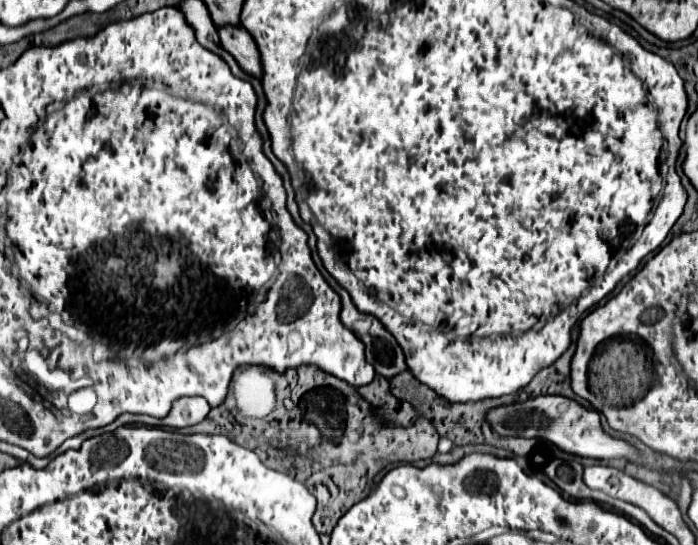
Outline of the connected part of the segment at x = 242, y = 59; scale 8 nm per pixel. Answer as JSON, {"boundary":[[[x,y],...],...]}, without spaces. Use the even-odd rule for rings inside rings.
{"boundary":[[[221,27],[219,37],[223,43],[223,49],[229,51],[239,67],[255,77],[263,77],[263,65],[259,61],[259,49],[253,41],[253,37],[243,27]]]}

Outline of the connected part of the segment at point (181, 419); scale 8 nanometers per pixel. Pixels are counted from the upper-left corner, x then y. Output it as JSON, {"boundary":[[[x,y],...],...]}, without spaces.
{"boundary":[[[183,397],[173,403],[173,409],[169,411],[167,417],[157,419],[157,417],[147,417],[147,415],[131,415],[123,413],[117,417],[111,425],[93,431],[93,435],[105,433],[105,431],[115,431],[121,425],[151,425],[151,427],[173,427],[173,429],[183,429],[201,423],[209,415],[211,407],[203,397]]]}

